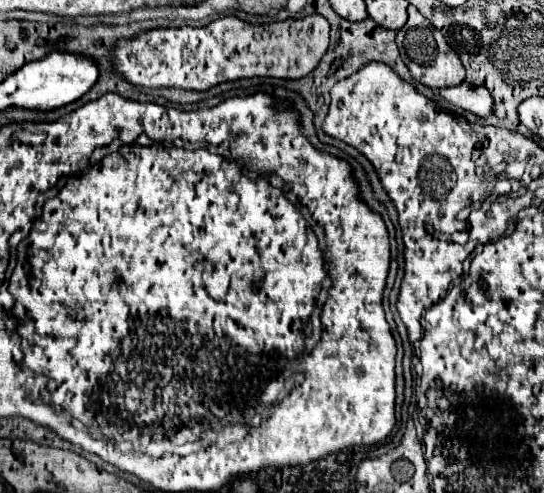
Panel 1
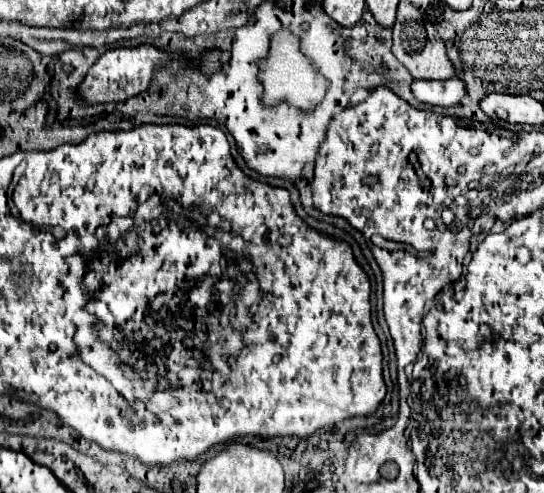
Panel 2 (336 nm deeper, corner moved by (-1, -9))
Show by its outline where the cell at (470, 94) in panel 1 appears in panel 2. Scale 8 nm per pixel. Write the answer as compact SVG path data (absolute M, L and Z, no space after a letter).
M459 78L451 80L413 80L411 84L413 96L419 102L427 102L431 106L457 106L467 96L467 88Z

